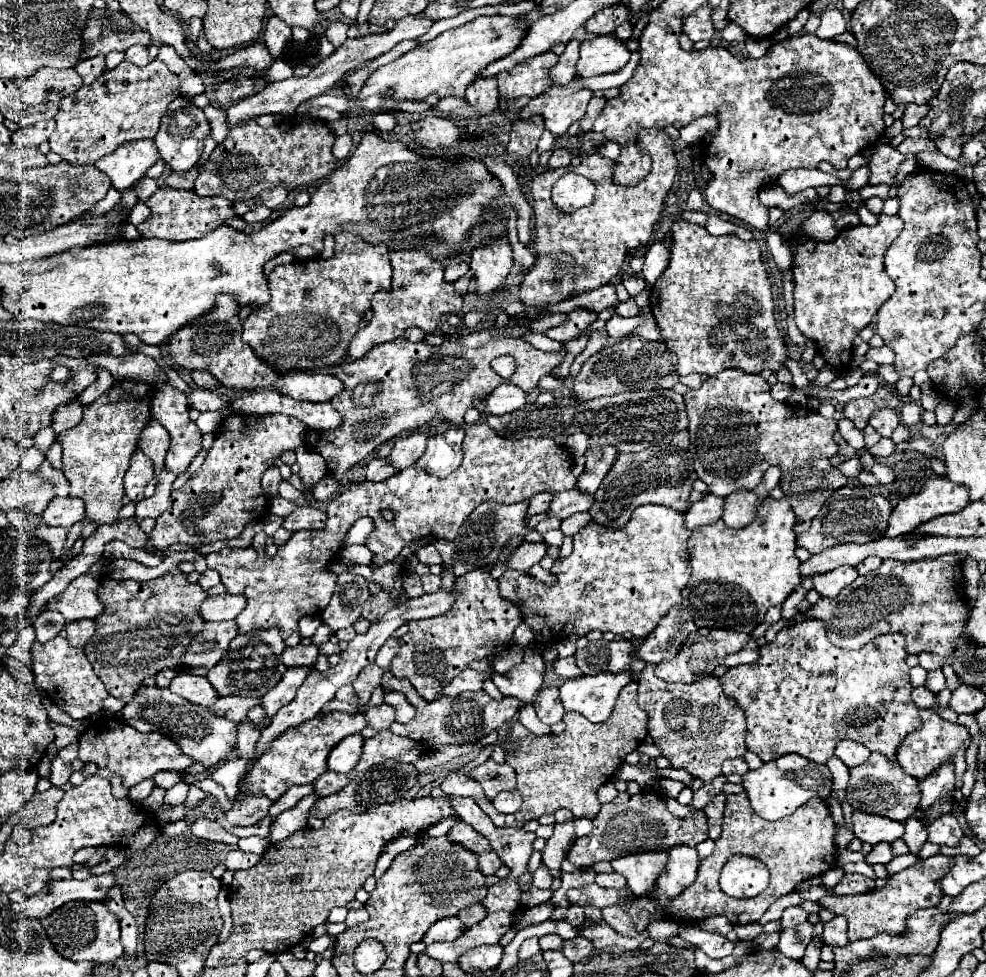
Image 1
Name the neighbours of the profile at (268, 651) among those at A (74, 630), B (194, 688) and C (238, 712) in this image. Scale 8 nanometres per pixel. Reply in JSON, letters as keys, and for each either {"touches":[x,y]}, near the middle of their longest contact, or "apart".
{"A":"apart","B":{"touches":[213,687]},"C":{"touches":[241,695]}}

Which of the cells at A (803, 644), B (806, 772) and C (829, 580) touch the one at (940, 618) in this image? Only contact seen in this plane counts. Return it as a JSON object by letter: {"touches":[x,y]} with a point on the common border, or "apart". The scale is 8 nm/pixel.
{"A":{"touches":[838,645]},"B":"apart","C":{"touches":[841,589]}}

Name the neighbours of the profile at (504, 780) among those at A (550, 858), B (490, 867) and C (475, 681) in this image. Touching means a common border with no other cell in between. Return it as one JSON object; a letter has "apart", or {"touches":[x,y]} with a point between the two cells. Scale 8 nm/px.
{"A":"apart","B":"apart","C":"apart"}

